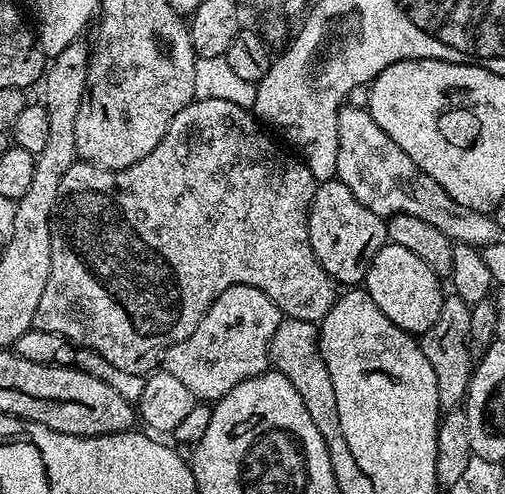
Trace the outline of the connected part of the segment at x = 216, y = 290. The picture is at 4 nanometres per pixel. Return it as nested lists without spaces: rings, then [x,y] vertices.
[[[199,97],[191,101],[188,107],[184,107],[184,111],[180,111],[180,115],[176,115],[176,119],[172,119],[164,139],[160,139],[160,143],[156,143],[156,147],[152,147],[152,151],[148,151],[148,155],[144,155],[144,159],[140,159],[140,163],[132,163],[132,167],[124,167],[123,169],[102,169],[99,165],[89,165],[88,162],[79,159],[74,162],[72,167],[68,167],[68,172],[64,175],[64,179],[60,179],[58,204],[55,205],[54,216],[50,219],[50,230],[52,231],[52,251],[50,252],[52,271],[48,271],[48,287],[44,287],[44,295],[40,295],[40,307],[36,307],[34,328],[40,331],[55,333],[57,337],[64,337],[67,341],[81,348],[96,351],[100,355],[104,355],[104,359],[108,359],[108,363],[112,363],[115,367],[120,367],[120,371],[132,371],[133,373],[149,375],[163,364],[167,351],[173,345],[188,339],[188,335],[192,335],[192,331],[196,331],[196,327],[200,323],[200,319],[208,311],[208,307],[221,293],[228,291],[228,287],[236,287],[237,285],[256,287],[260,291],[264,291],[264,295],[268,295],[268,299],[272,299],[272,303],[276,303],[276,307],[286,317],[320,323],[324,319],[324,315],[328,315],[328,311],[334,305],[336,282],[330,278],[328,271],[324,271],[324,267],[320,267],[320,263],[312,251],[312,243],[308,239],[308,215],[310,214],[310,204],[314,198],[316,182],[312,171],[308,171],[308,167],[301,159],[291,155],[289,152],[286,152],[287,154],[281,153],[264,134],[258,133],[258,129],[260,130],[259,122],[249,108],[236,103],[228,103],[225,99],[204,99]]]

